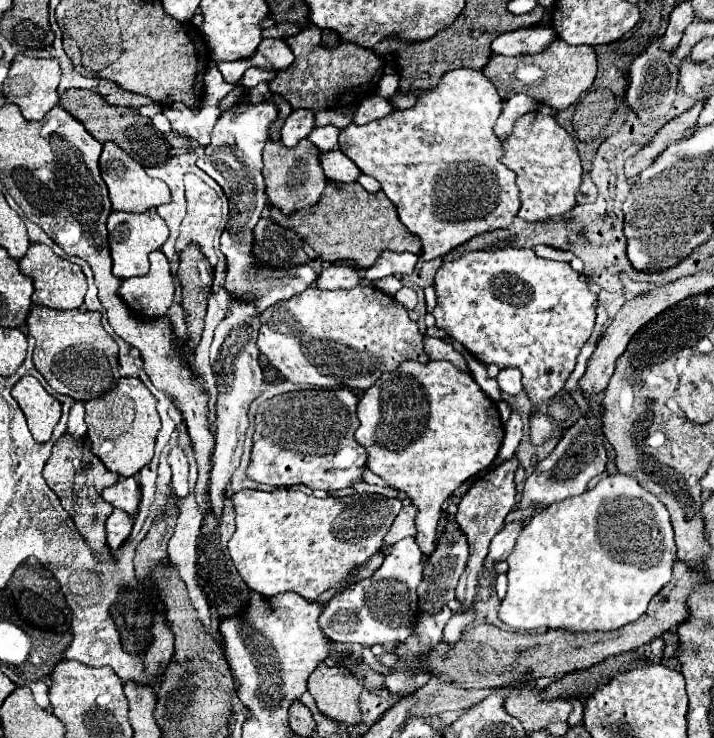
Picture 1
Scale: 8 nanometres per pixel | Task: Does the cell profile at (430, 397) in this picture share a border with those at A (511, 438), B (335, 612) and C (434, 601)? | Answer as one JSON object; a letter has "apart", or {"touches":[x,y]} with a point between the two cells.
{"A":{"touches":[501,443]},"B":{"touches":[418,546]},"C":{"touches":[435,547]}}

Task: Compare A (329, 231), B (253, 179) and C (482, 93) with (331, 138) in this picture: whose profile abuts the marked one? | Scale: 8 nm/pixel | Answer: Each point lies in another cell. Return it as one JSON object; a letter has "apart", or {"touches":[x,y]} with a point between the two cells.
{"A":"apart","B":"apart","C":{"touches":[337,139]}}

